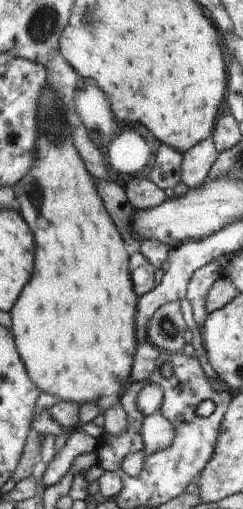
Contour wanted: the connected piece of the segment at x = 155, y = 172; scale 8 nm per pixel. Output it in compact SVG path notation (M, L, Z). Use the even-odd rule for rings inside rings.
M161 144L155 154L155 165L151 167L148 178L163 191L173 189L182 182L182 155L174 147Z

